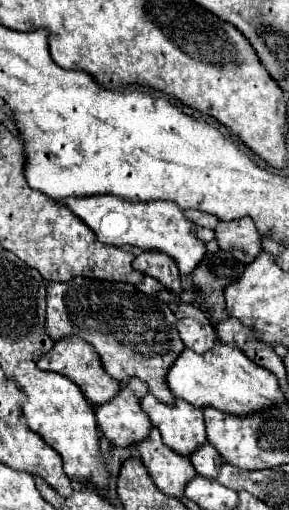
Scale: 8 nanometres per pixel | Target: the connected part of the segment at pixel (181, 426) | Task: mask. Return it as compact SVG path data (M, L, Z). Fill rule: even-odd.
M154 395L142 399L142 409L152 425L162 433L162 441L178 455L190 457L198 447L206 445L206 429L202 409L176 399L174 405L158 401Z

